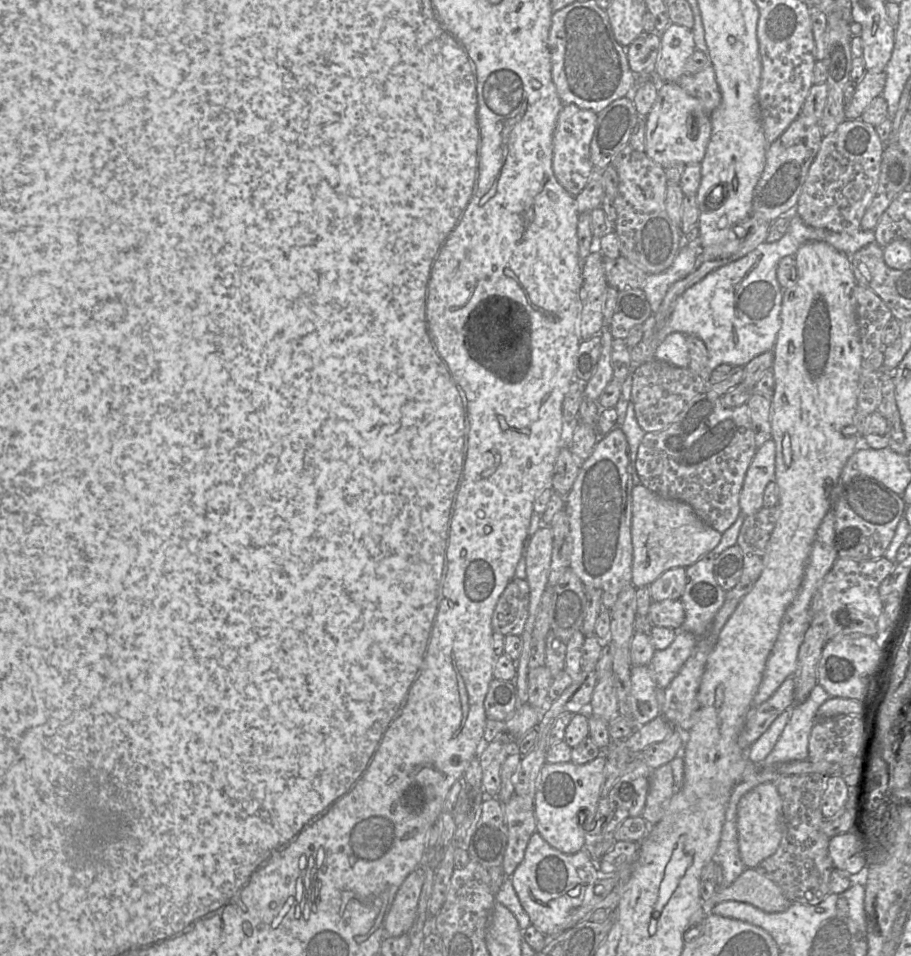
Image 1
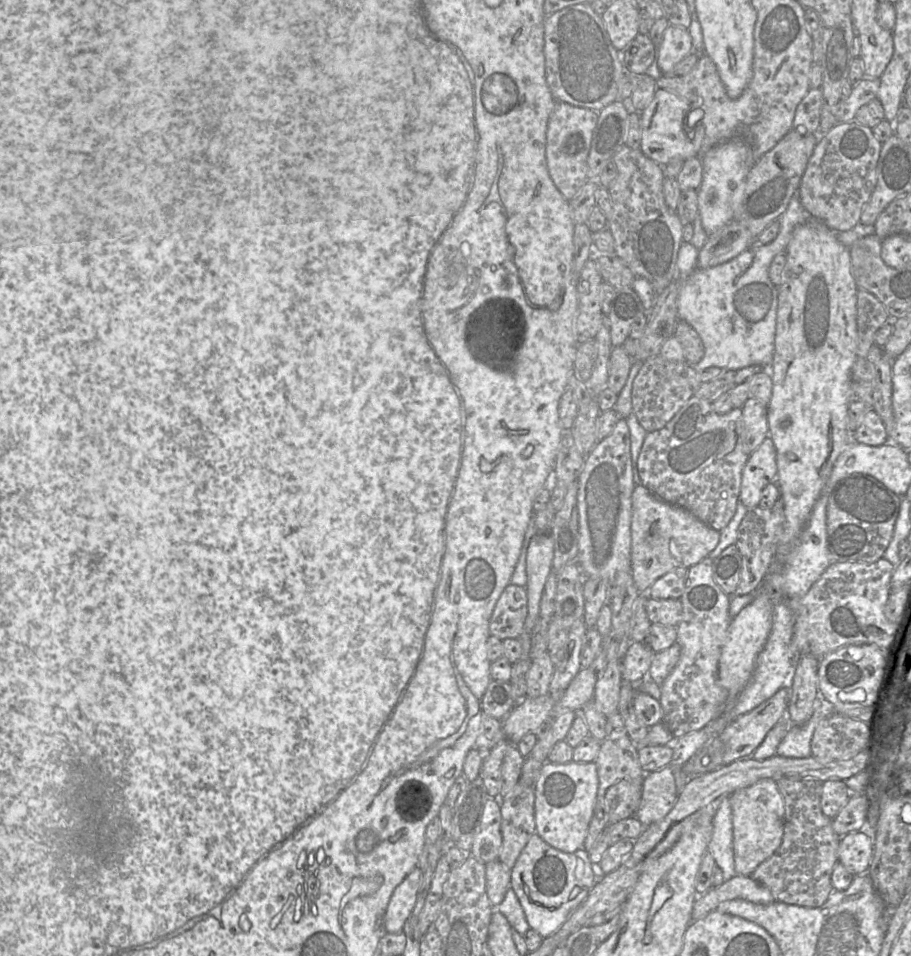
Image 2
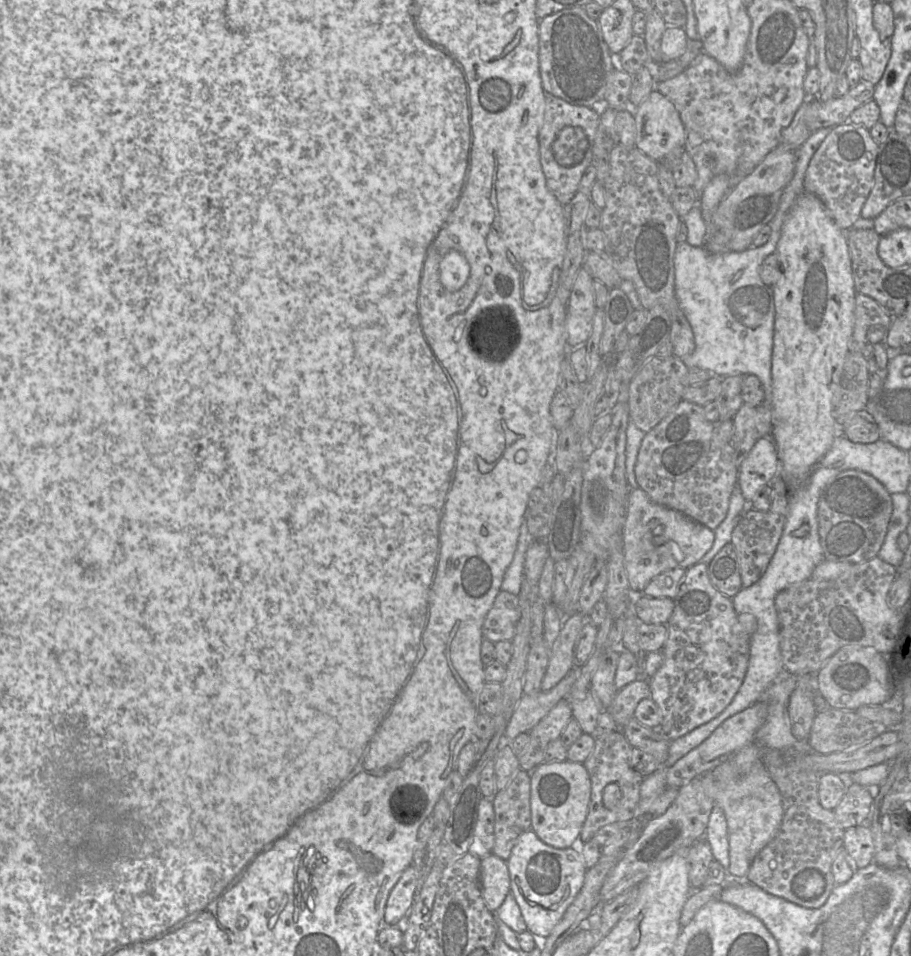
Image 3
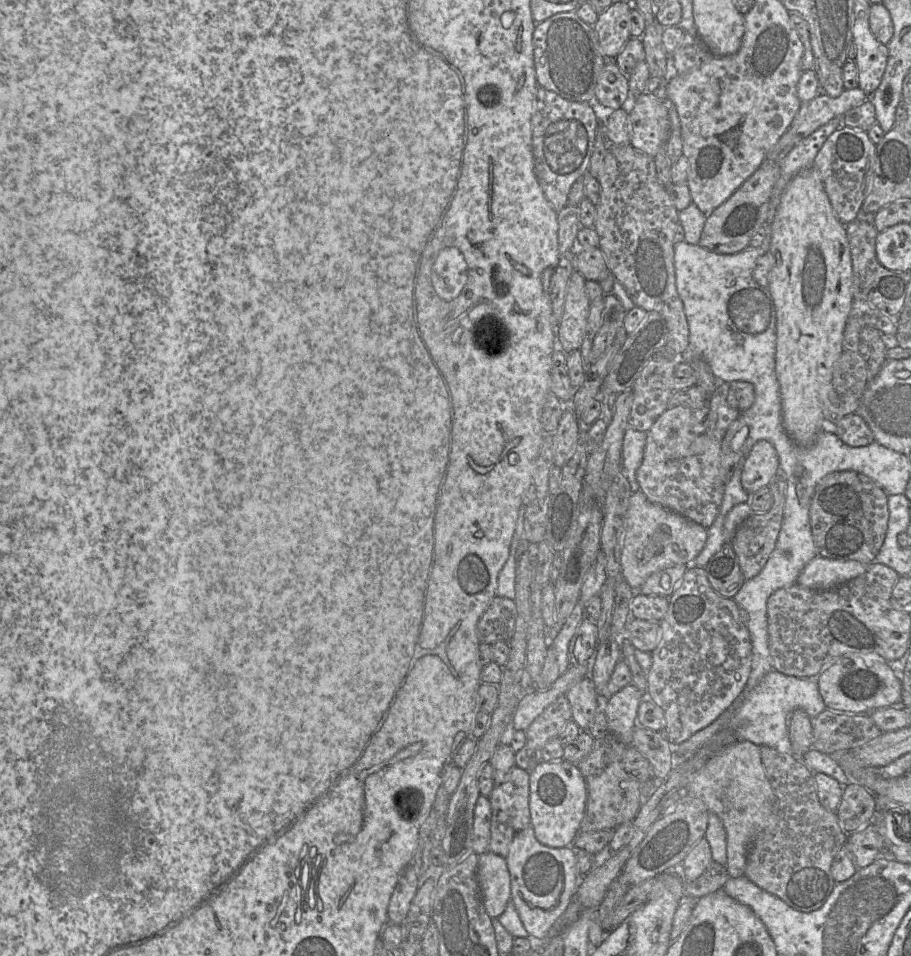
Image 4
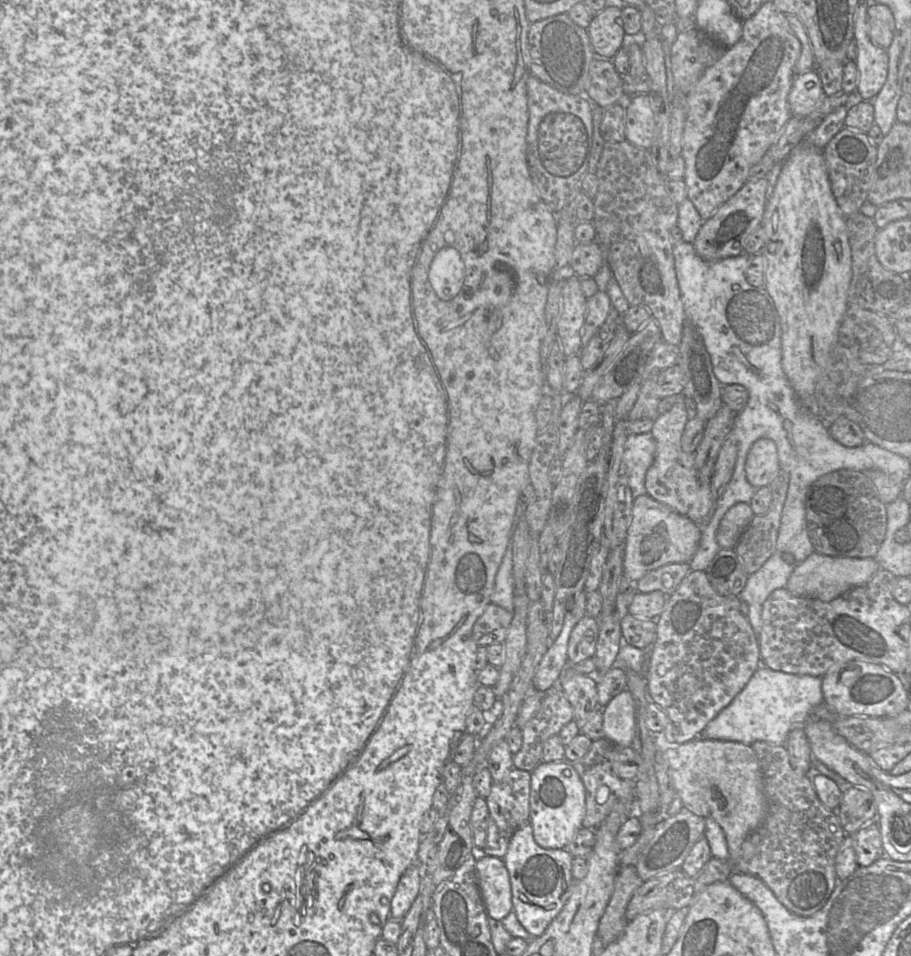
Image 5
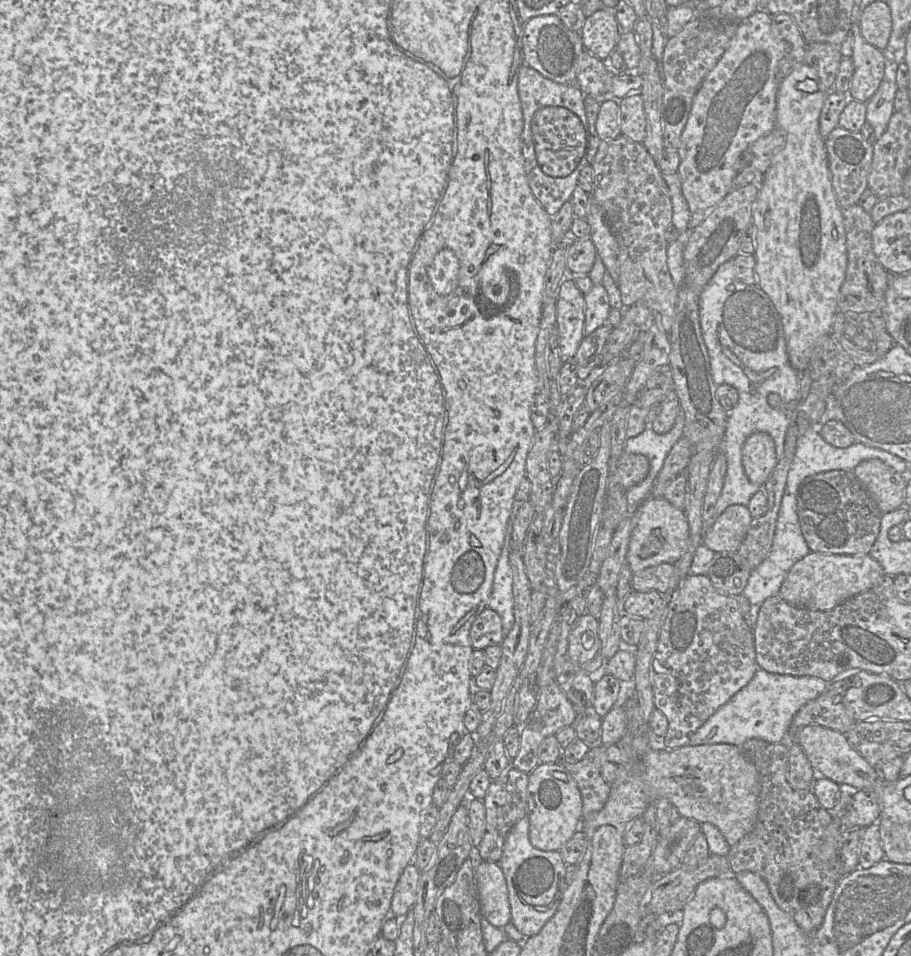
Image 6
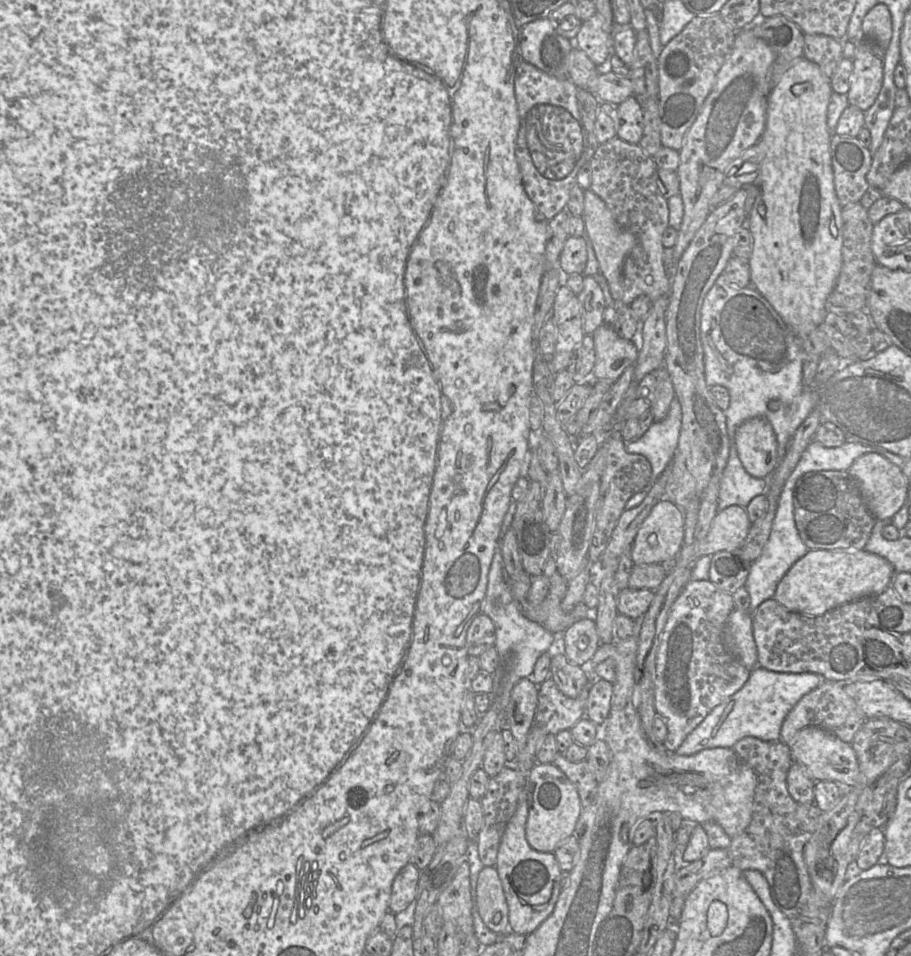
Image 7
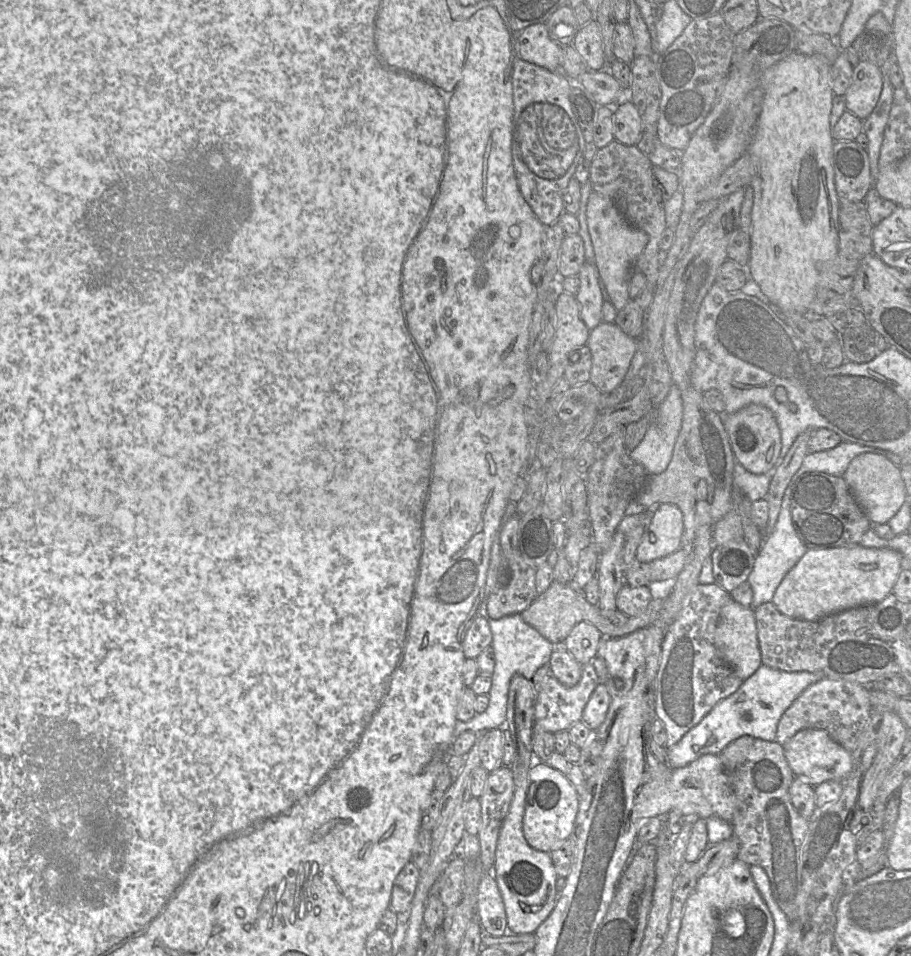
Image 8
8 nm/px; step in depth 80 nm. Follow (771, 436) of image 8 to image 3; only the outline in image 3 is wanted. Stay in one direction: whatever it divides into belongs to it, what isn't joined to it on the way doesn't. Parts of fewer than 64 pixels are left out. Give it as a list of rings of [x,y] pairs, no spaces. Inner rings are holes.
[[[760,438],[748,454],[747,458],[742,462],[739,473],[738,482],[741,493],[748,503],[751,503],[756,493],[764,486],[770,485],[770,482],[776,475],[780,475],[780,461],[776,445],[771,438]]]

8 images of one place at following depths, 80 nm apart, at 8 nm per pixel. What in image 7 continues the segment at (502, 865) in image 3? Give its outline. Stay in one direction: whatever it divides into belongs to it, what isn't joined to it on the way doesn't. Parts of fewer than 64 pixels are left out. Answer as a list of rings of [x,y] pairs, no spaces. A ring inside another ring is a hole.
[[[484,866],[480,871],[475,906],[490,930],[497,934],[506,934],[511,931],[508,903],[495,866]]]

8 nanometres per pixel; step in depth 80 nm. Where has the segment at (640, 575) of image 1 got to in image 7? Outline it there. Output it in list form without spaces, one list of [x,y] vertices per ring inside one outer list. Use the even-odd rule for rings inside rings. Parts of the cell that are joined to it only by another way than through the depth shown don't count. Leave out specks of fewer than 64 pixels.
[[[660,500],[641,524],[631,546],[635,565],[661,564],[673,559],[683,547],[684,519],[681,509]]]

